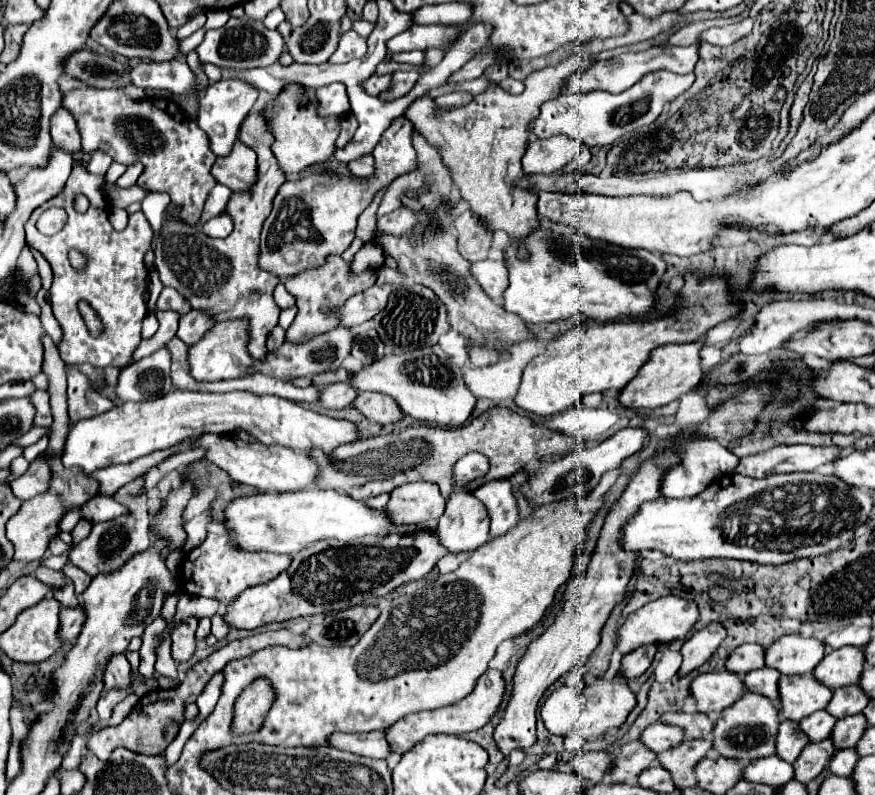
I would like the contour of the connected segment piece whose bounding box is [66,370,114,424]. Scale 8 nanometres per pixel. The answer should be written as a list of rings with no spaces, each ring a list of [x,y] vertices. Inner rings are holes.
[[[78,370],[68,372],[68,416],[70,424],[84,418],[94,418],[114,408],[114,402],[88,386],[88,380]]]

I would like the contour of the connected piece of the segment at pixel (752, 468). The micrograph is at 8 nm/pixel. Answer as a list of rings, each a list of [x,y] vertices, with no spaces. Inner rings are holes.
[[[774,446],[766,452],[746,456],[738,462],[736,472],[750,478],[766,478],[770,474],[810,472],[838,458],[838,448],[818,446]]]

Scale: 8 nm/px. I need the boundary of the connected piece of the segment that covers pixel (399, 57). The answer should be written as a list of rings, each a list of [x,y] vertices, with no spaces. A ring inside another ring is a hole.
[[[412,50],[412,52],[398,52],[398,54],[388,54],[392,62],[408,62],[408,64],[424,64],[424,52]]]

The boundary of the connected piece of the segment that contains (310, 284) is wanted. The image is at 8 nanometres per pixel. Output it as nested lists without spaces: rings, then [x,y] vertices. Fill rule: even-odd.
[[[328,256],[328,260],[322,266],[304,270],[298,276],[288,276],[284,280],[284,284],[286,284],[286,290],[292,296],[296,296],[298,314],[296,314],[292,326],[286,330],[286,340],[294,342],[294,344],[304,344],[304,342],[312,340],[314,336],[336,328],[338,320],[334,320],[334,316],[322,316],[322,306],[336,308],[336,304],[342,304],[350,296],[354,296],[358,292],[364,292],[374,282],[376,282],[376,272],[374,270],[368,270],[368,272],[358,274],[358,276],[352,276],[350,268],[348,268],[348,262],[344,262],[340,256]]]

